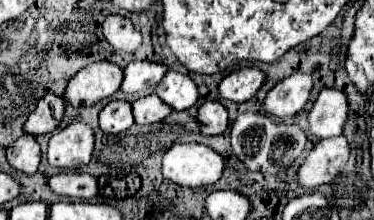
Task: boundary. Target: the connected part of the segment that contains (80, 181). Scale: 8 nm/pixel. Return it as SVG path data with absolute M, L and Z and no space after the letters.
M59 173L59 175L53 175L53 177L49 177L49 187L57 195L67 195L67 197L83 199L83 201L89 201L89 199L97 197L97 193L99 193L97 177L89 175L89 173Z

